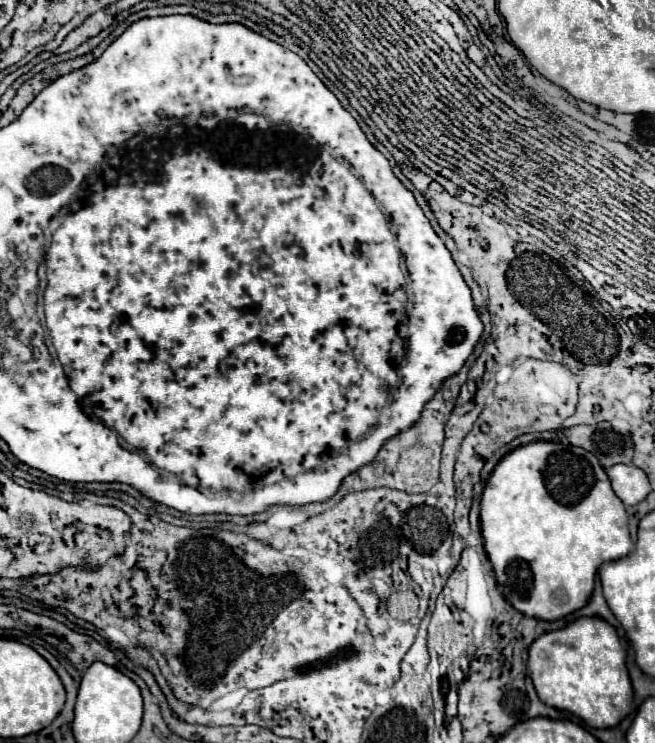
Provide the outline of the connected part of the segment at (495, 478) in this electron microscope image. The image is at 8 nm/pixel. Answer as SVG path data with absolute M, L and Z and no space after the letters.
M552 441L522 445L494 467L480 501L480 527L506 601L522 615L544 621L556 621L582 609L594 591L594 577L600 565L626 557L634 549L624 503L612 491L598 459L582 447Z

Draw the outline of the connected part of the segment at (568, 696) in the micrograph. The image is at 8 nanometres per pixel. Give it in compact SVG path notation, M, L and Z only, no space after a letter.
M582 617L564 629L544 633L530 647L528 669L538 697L582 719L588 727L616 727L632 707L634 691L626 669L626 651L612 625L596 617Z

